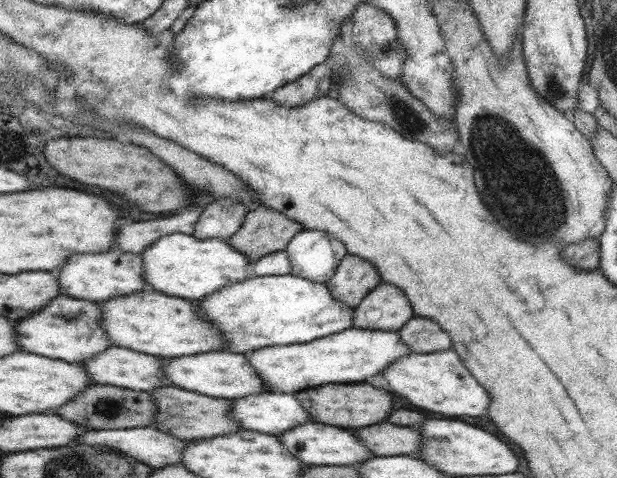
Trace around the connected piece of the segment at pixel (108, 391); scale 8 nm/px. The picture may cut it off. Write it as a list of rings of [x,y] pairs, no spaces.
[[[93,383],[91,387],[83,389],[81,394],[75,396],[75,399],[71,399],[63,404],[63,407],[59,407],[54,414],[89,427],[89,430],[125,429],[151,425],[155,410],[157,410],[155,403],[147,392]]]

